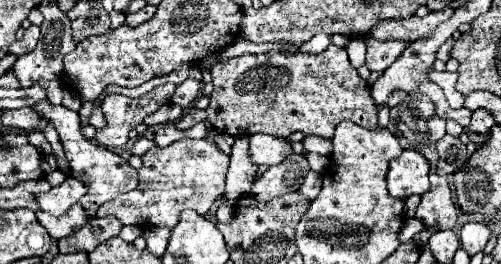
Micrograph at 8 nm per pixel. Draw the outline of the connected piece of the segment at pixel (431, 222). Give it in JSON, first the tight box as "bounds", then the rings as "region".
{"bounds":[414,178,458,246],"region":[[[430,178],[430,190],[424,192],[422,202],[416,210],[416,218],[420,218],[428,230],[420,232],[414,240],[418,246],[426,244],[428,238],[438,228],[454,228],[458,220],[458,208],[452,202],[452,190],[448,184],[442,184],[442,178]]]}

